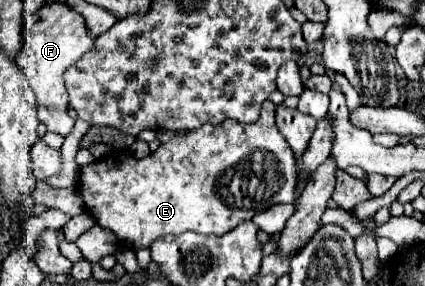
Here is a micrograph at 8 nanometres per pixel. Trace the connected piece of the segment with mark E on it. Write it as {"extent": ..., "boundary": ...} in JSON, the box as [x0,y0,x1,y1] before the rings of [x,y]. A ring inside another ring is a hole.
{"extent":[78,100,294,252],"boundary":[[[266,100],[262,104],[260,118],[252,124],[240,124],[236,120],[226,120],[218,126],[204,124],[196,130],[188,130],[184,136],[174,136],[170,142],[160,144],[156,152],[144,158],[134,158],[124,150],[112,152],[80,168],[78,192],[96,222],[114,232],[118,242],[134,252],[148,248],[162,236],[176,236],[188,230],[206,236],[222,236],[236,228],[242,220],[252,220],[256,212],[268,210],[274,204],[294,202],[294,154],[286,138],[278,132],[274,118],[276,104]]]}

